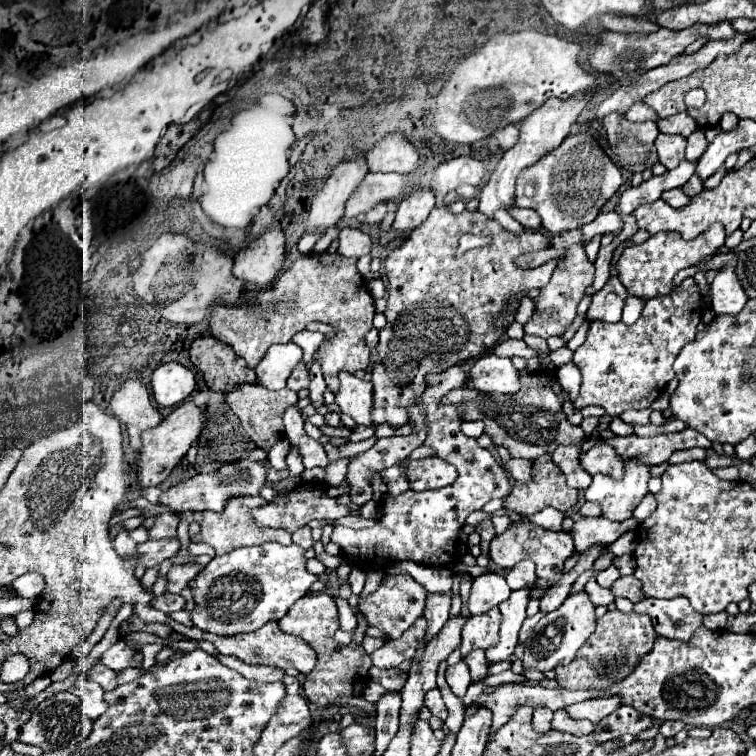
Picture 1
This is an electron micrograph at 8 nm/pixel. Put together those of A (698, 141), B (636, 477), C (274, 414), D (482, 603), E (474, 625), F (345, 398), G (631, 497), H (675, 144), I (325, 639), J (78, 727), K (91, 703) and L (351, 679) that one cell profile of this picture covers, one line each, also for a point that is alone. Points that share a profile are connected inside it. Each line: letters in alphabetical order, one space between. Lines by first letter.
A
B G
C
D
E
F
H
I L
J
K

